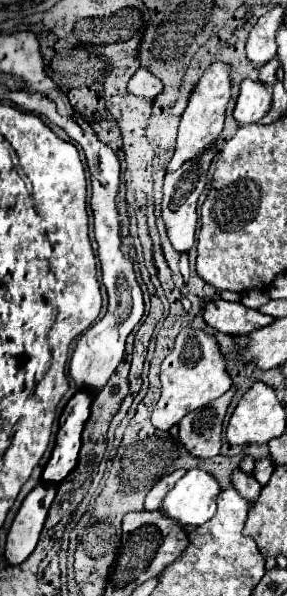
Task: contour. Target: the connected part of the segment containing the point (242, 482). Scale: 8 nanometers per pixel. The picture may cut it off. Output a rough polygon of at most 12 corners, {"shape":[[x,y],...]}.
{"shape":[[243,471],[233,473],[233,487],[243,499],[255,503],[261,485]]}

